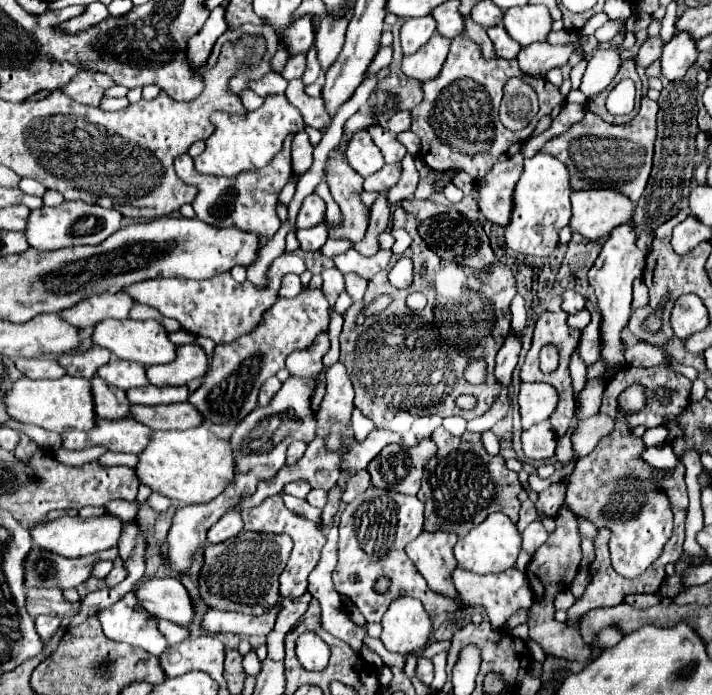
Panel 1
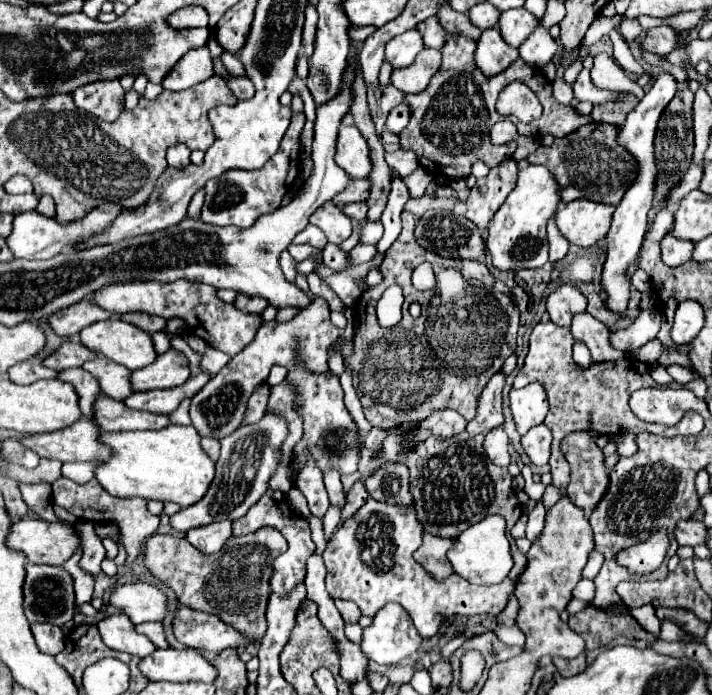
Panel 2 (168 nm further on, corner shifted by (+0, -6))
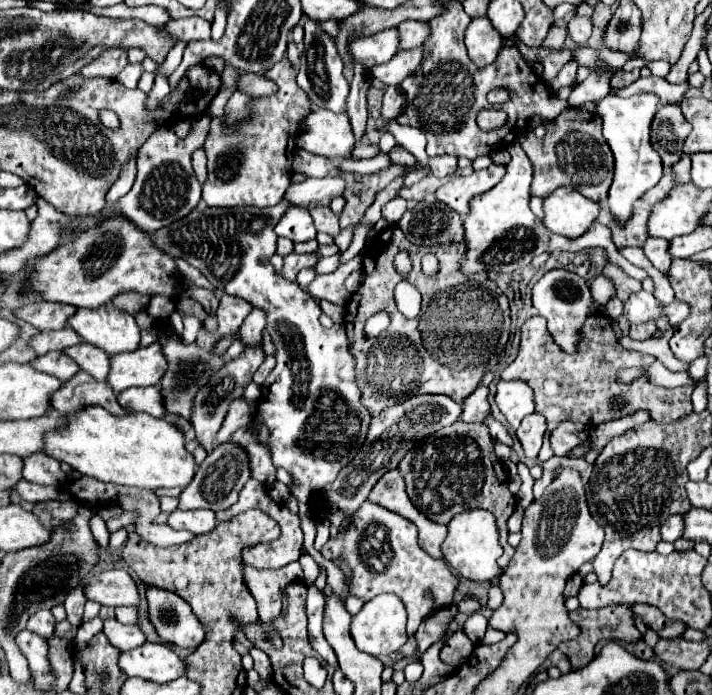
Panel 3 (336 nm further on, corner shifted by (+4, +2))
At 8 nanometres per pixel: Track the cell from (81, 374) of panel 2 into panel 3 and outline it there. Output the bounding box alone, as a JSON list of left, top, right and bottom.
[32,352,80,382]

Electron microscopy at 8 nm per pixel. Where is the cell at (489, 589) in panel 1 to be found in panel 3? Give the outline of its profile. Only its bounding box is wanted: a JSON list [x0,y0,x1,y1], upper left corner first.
[320,500,460,636]

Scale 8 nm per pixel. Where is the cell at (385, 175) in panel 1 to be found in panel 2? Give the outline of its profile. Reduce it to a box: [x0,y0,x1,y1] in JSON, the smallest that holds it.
[332,180,370,206]

